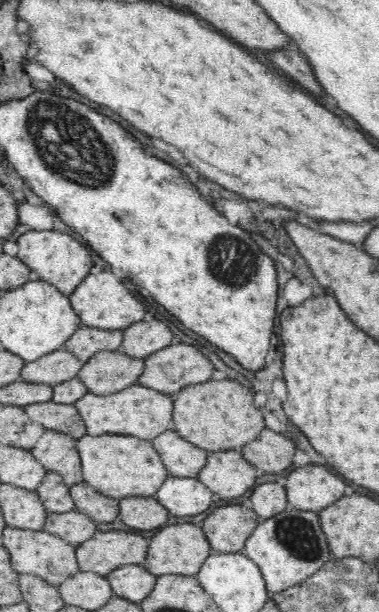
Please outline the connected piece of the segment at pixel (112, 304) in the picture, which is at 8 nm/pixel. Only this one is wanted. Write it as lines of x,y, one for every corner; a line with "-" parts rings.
113,272
87,274
68,299
83,327
125,331
134,323
143,321
146,313
145,306
129,292
129,288
125,287
119,275

